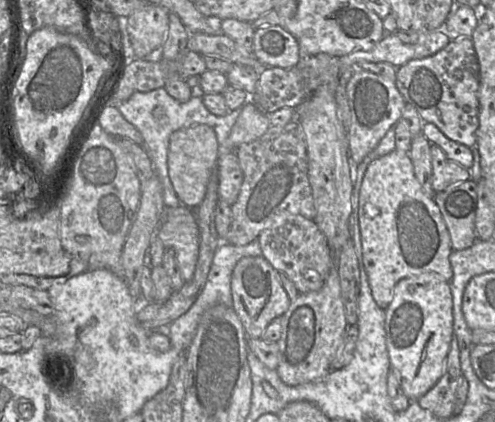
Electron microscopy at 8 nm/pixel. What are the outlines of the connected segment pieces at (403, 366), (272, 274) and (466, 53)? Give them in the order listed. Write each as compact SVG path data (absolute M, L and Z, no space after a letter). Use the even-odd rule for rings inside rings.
M394 150L384 156L374 158L367 164L363 162L359 166L355 166L352 190L352 212L354 211L356 211L356 218L360 229L360 240L362 247L361 260L368 278L371 293L377 305L385 310L386 344L391 367L397 372L400 379L400 385L405 395L412 400L417 400L419 397L427 393L442 376L445 359L451 348L454 337L453 302L449 283L453 277L453 270L449 261L449 257L453 252L450 235L442 218L439 207L432 198L431 192L429 192L417 180L414 173L413 164L411 159L408 157L408 153L401 152L400 150Z
M249 256L238 261L231 277L231 306L251 338L261 339L267 326L289 308L291 298L285 290L282 275L263 257Z
M470 37L453 39L436 54L398 67L394 82L406 105L412 106L424 123L435 125L449 139L474 148L479 126L479 63Z

